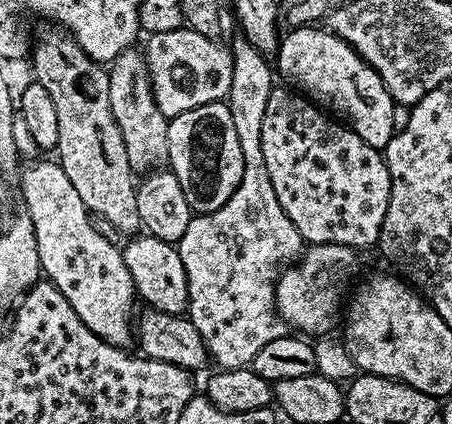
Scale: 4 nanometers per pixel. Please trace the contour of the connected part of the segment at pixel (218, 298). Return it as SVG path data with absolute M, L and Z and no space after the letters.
M236 36L230 49L232 75L226 104L242 147L242 180L222 208L192 217L178 243L188 285L186 317L198 328L209 359L221 370L251 367L254 356L270 340L285 337L286 324L276 312L276 266L287 267L302 254L298 228L282 212L262 157L262 120L266 120L266 104L274 89L273 63L243 36Z

